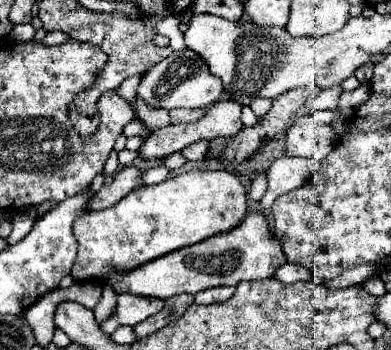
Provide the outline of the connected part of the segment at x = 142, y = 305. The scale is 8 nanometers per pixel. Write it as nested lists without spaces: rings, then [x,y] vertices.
[[[119,294],[117,296],[117,310],[115,314],[101,324],[105,334],[113,334],[119,326],[135,326],[145,318],[157,314],[163,308],[163,300],[159,298],[143,298],[133,294]]]

